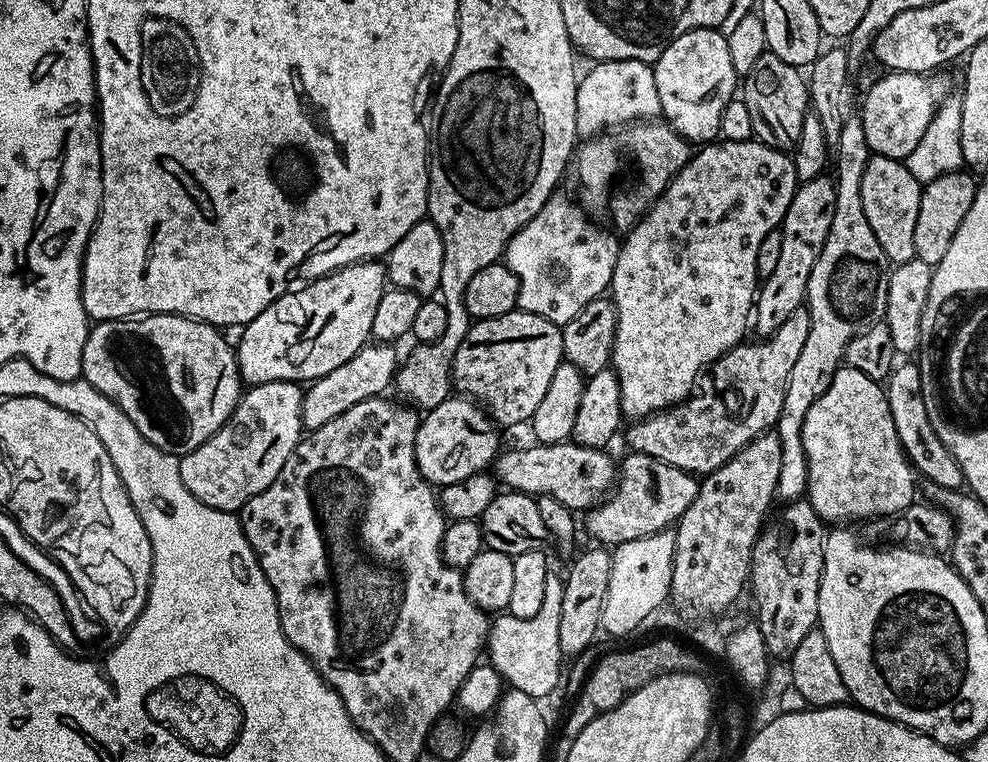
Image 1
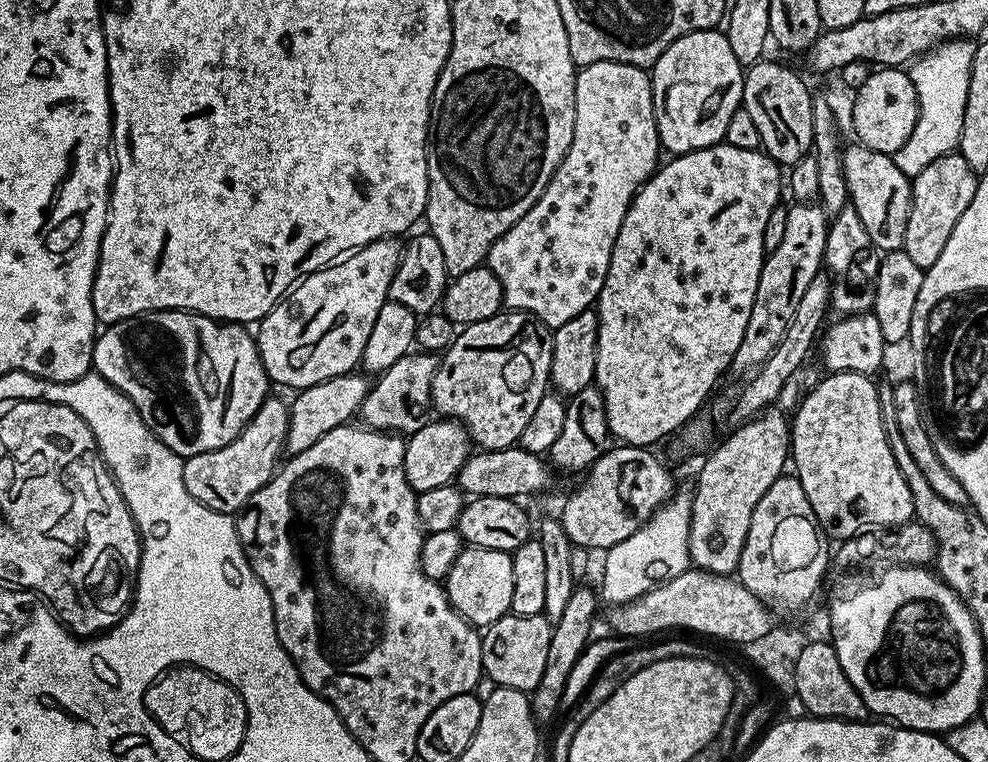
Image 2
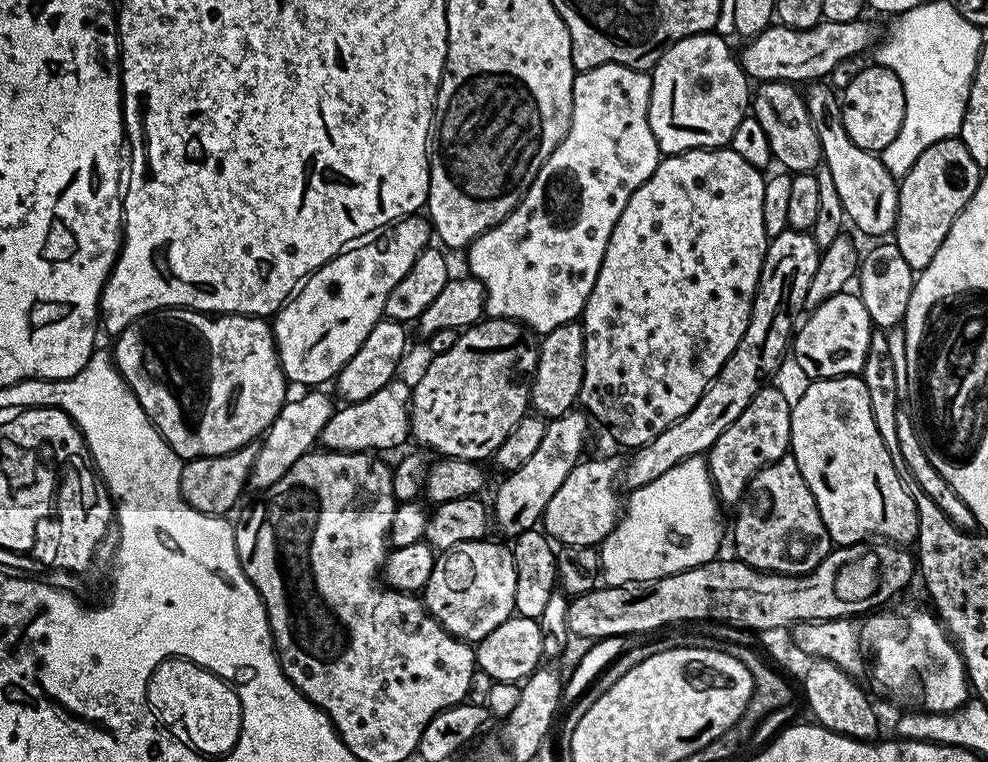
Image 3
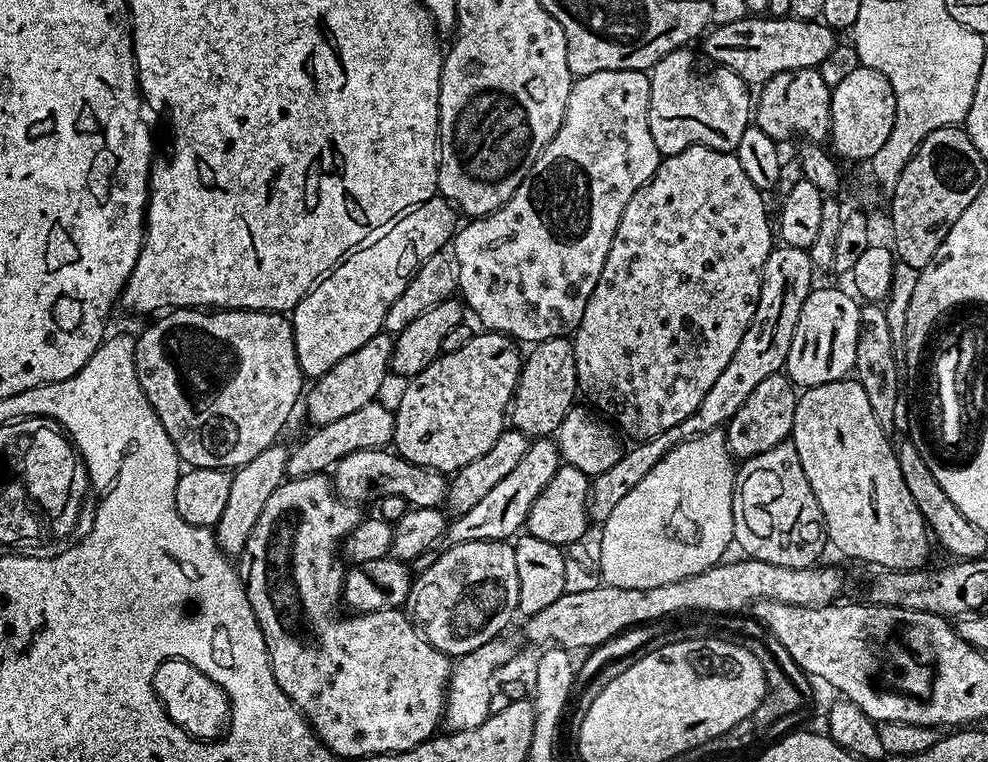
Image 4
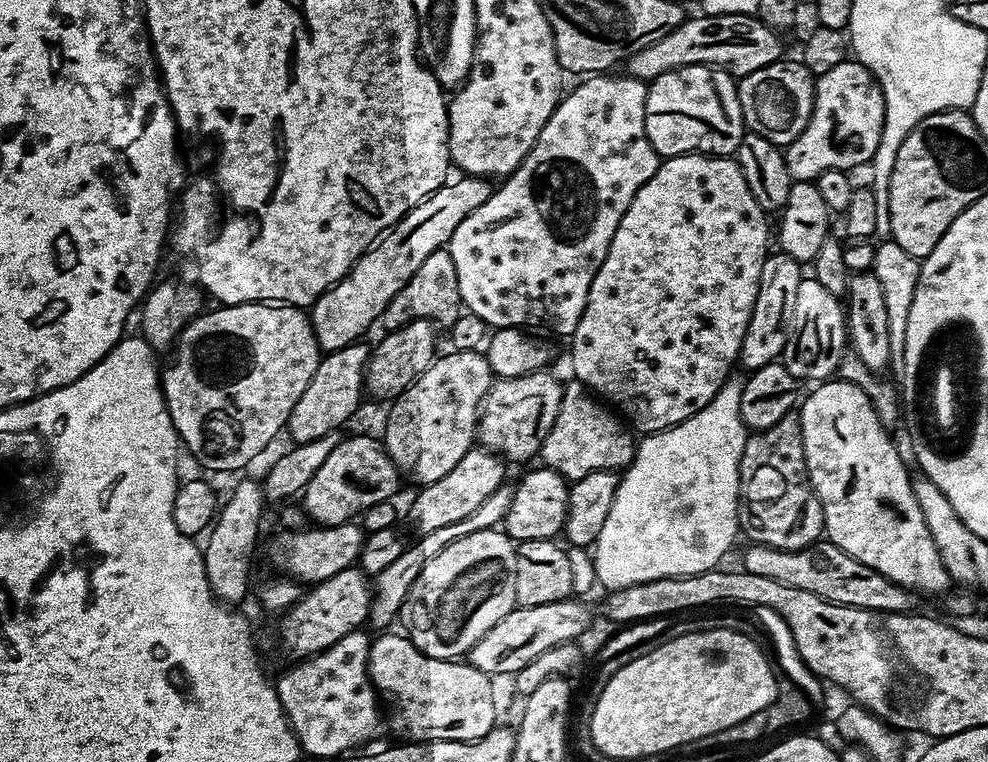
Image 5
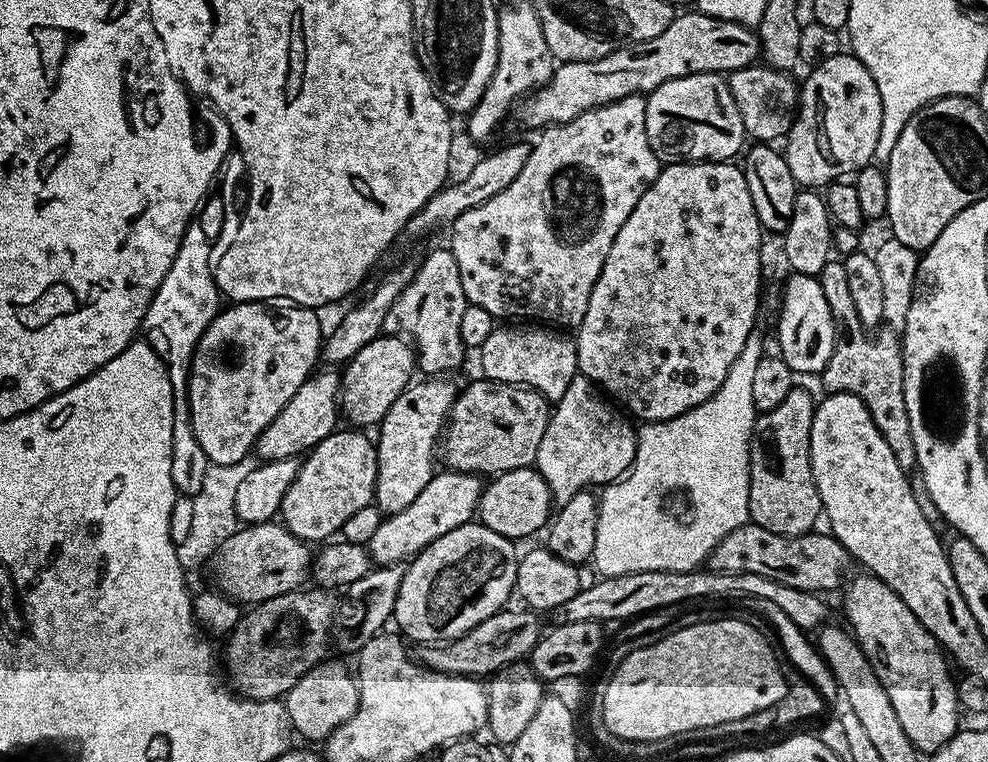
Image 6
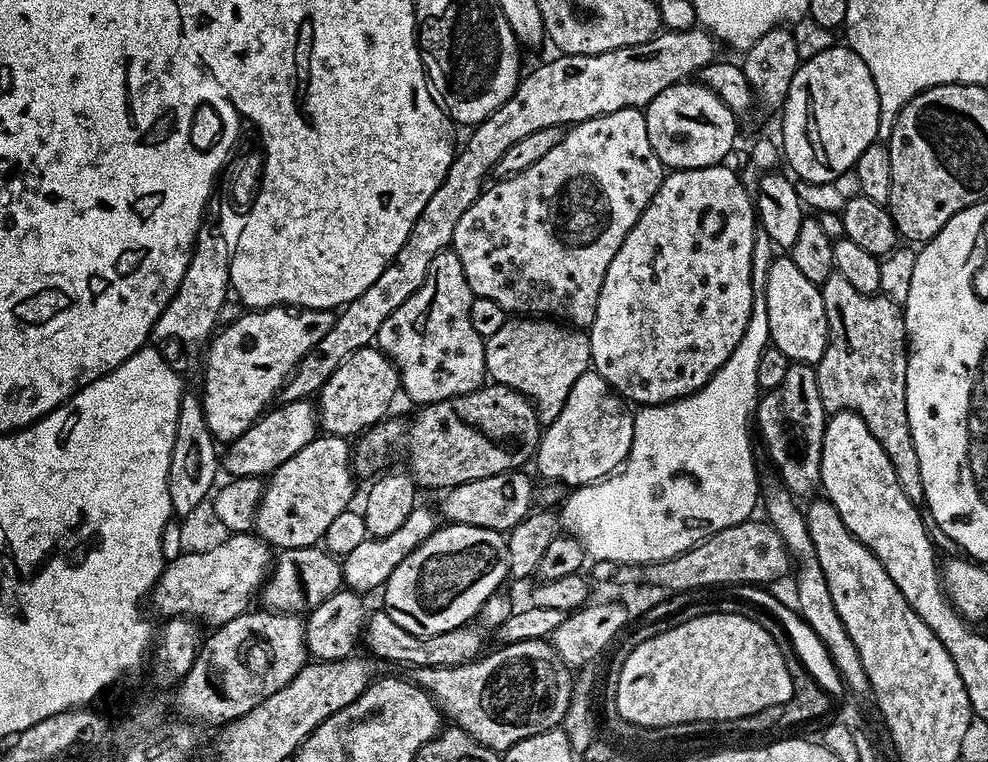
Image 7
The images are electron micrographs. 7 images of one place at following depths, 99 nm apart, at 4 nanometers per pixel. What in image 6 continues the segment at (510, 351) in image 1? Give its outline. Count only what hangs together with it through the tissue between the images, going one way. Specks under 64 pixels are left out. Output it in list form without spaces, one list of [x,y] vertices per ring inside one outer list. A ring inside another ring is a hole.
[[[452,378],[420,379],[409,384],[405,392],[398,394],[394,406],[390,406],[390,410],[386,410],[380,420],[380,437],[374,440],[378,462],[374,503],[385,514],[406,510],[406,506],[410,506],[418,494],[422,494],[426,482],[430,482],[437,471],[438,445],[458,395],[458,384]]]

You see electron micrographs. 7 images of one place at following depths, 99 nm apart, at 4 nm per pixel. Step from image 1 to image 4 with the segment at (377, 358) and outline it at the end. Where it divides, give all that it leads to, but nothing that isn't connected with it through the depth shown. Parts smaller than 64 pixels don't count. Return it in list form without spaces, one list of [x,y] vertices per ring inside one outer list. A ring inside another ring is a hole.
[[[277,442],[270,445],[258,458],[250,458],[241,468],[232,472],[230,482],[230,495],[226,506],[222,510],[222,518],[214,526],[216,541],[223,550],[224,555],[229,558],[239,558],[244,555],[246,538],[250,538],[250,530],[254,530],[254,522],[258,522],[258,514],[262,514],[262,506],[270,499],[270,494],[278,490],[278,486],[284,483],[288,476],[288,453],[287,447]]]

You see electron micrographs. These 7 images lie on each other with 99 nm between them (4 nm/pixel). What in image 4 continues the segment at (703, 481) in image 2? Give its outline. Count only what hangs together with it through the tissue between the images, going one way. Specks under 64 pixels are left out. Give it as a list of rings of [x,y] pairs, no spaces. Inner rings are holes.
[[[775,372],[770,374],[770,378],[758,382],[750,398],[746,398],[742,406],[738,406],[738,410],[726,425],[728,450],[733,457],[743,462],[754,454],[762,454],[762,450],[770,450],[770,446],[778,446],[778,442],[789,439],[794,426],[797,399],[798,389],[787,375]]]

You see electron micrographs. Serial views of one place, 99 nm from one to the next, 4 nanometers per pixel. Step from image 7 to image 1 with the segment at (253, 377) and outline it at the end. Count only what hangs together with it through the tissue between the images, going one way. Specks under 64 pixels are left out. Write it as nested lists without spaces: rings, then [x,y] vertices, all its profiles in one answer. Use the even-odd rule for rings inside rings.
[[[171,312],[141,318],[101,320],[89,331],[82,350],[82,376],[94,390],[110,398],[138,426],[142,438],[177,458],[198,450],[228,421],[242,395],[235,347],[224,341],[223,331],[199,318]]]

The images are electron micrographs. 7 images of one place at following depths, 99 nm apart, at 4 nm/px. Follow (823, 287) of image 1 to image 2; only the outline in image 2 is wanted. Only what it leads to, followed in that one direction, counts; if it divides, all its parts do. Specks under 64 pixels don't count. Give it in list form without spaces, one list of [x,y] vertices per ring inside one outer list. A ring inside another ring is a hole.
[[[850,206],[831,219],[826,238],[824,264],[832,278],[831,311],[841,317],[856,316],[859,312],[870,312],[874,302],[874,290],[878,282],[878,266],[881,253],[870,242],[870,234],[866,234],[866,226],[862,226],[862,218]]]

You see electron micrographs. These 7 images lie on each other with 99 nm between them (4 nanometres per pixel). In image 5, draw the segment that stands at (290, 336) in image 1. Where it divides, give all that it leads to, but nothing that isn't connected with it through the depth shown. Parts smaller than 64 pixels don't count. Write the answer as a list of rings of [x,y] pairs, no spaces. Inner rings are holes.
[[[464,174],[459,178],[461,180],[454,181],[455,179],[453,179],[451,182],[445,182],[434,194],[430,194],[425,200],[415,204],[393,228],[389,228],[379,240],[373,243],[367,252],[362,253],[357,258],[356,265],[337,284],[327,288],[311,304],[312,330],[316,335],[317,344],[325,353],[336,352],[339,348],[345,348],[348,344],[357,343],[363,337],[360,335],[375,320],[377,323],[383,317],[388,308],[388,303],[395,298],[398,290],[402,290],[402,286],[408,284],[408,279],[416,273],[418,266],[422,266],[422,262],[426,262],[426,258],[430,258],[430,254],[434,254],[434,250],[447,245],[448,240],[454,234],[454,230],[458,230],[458,222],[462,222],[462,218],[466,218],[466,214],[478,210],[478,206],[482,206],[482,202],[486,202],[486,198],[492,196],[493,185],[488,185],[491,183],[485,177]]]

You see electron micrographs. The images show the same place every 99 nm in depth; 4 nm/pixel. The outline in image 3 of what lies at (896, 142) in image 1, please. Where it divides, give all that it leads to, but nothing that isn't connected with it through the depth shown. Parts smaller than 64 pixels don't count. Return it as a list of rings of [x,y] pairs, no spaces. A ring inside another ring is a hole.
[[[867,66],[842,91],[840,109],[850,142],[854,142],[854,146],[862,146],[862,150],[879,154],[894,142],[894,138],[898,138],[898,130],[906,114],[906,94],[902,90],[902,82],[898,82],[890,69]]]

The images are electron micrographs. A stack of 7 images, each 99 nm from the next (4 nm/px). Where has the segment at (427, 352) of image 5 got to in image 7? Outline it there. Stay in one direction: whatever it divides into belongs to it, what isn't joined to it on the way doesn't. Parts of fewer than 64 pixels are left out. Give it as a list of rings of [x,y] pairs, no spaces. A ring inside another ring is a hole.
[[[369,346],[350,354],[318,393],[318,424],[329,436],[356,438],[389,415],[388,407],[401,391],[400,371],[379,348]]]

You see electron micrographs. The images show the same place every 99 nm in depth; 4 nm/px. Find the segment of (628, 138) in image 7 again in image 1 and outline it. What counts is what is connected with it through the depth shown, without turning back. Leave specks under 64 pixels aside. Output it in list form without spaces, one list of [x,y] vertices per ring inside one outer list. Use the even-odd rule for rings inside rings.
[[[606,60],[591,65],[588,73],[579,77],[576,86],[576,130],[581,137],[591,138],[605,130],[633,122],[652,122],[661,115],[658,102],[658,86],[654,82],[652,64],[637,60]],[[553,194],[542,210],[538,210],[538,214],[534,214],[526,226],[514,233],[504,248],[502,260],[510,270],[514,270],[514,278],[518,278],[516,308],[563,326],[570,322],[570,318],[574,318],[574,314],[581,312],[590,302],[601,299],[609,291],[621,241],[607,227],[599,228],[597,221],[573,197],[571,200],[568,196],[560,195]]]

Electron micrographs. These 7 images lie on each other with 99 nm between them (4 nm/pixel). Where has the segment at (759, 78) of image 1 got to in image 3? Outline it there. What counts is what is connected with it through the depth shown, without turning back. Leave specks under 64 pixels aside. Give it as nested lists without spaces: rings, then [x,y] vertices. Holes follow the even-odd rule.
[[[770,80],[755,89],[750,108],[758,122],[762,122],[762,130],[766,130],[766,138],[770,138],[770,150],[773,161],[788,171],[788,174],[802,172],[815,173],[821,167],[824,151],[818,142],[816,124],[808,113],[808,102],[803,91],[799,92],[795,83],[786,80]]]

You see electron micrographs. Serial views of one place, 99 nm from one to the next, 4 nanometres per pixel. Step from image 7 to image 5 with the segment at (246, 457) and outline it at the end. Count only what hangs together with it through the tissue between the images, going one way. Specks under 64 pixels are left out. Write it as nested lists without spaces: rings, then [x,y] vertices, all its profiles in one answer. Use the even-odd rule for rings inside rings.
[[[357,342],[329,352],[321,359],[310,386],[306,386],[302,398],[298,398],[298,406],[294,406],[286,425],[286,431],[292,435],[293,445],[314,442],[314,438],[322,438],[343,429],[343,424],[355,414],[360,404],[360,392],[362,396],[365,391],[364,370],[369,355],[369,345]]]

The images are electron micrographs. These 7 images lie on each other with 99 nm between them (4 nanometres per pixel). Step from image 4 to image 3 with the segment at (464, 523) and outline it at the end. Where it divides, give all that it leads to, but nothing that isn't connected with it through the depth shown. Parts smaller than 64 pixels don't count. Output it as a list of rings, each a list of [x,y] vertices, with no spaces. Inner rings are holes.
[[[573,410],[553,416],[546,423],[546,434],[542,438],[538,451],[518,470],[507,473],[503,477],[500,489],[496,492],[496,501],[491,501],[490,516],[494,528],[507,538],[521,536],[523,532],[531,532],[541,523],[546,502],[554,498],[558,486],[574,466],[580,463],[585,455],[584,447],[588,444],[588,424],[590,417],[583,410]]]

